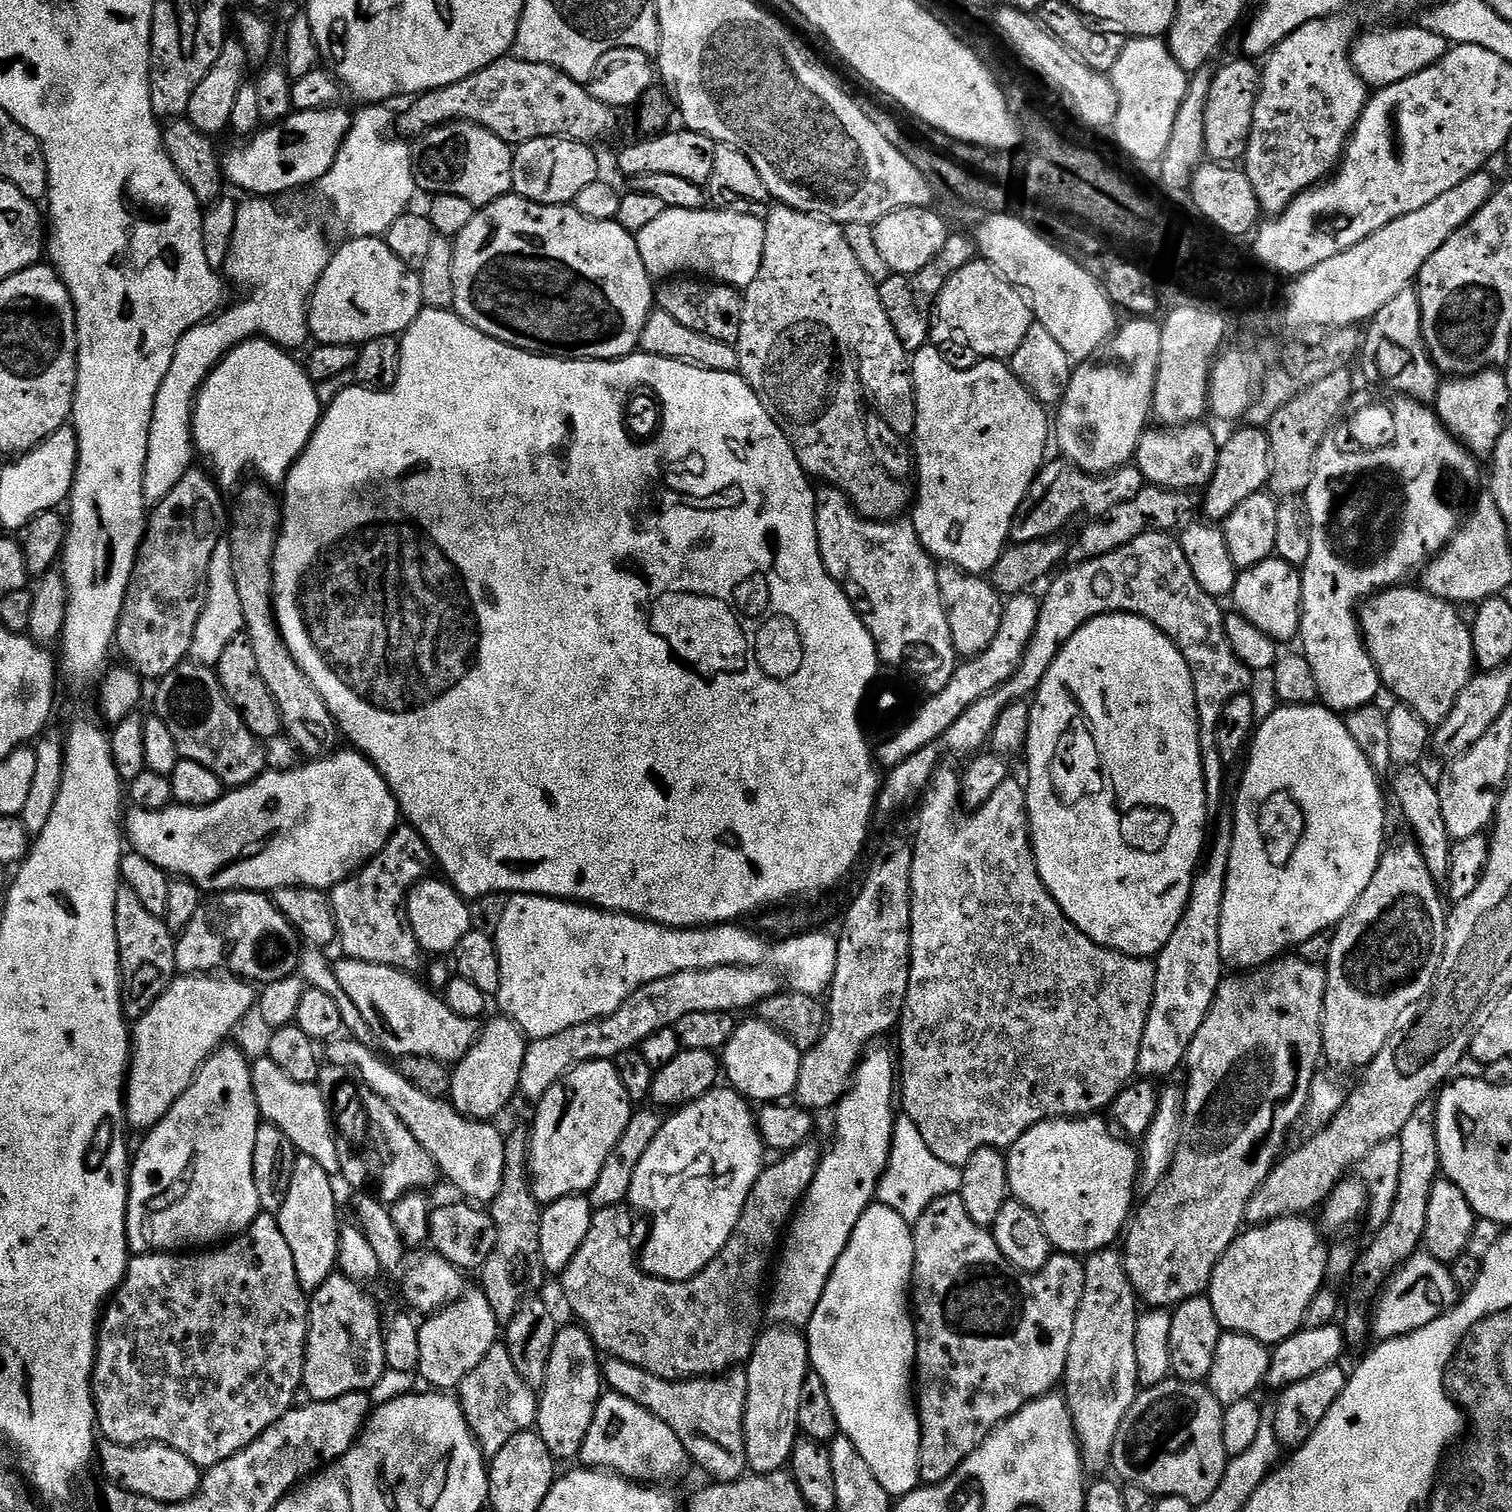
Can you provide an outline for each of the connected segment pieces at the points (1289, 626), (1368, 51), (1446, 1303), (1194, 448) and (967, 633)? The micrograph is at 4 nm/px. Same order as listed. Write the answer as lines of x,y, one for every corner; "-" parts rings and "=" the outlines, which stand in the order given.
1279,558
1258,562
1258,566
1243,569
1237,575
1230,600
1236,603
1233,604
1235,611
1254,622
1254,626
1258,626
1258,630
1262,630
1262,634
1266,634
1271,640
1295,641
1300,635
1301,575
1301,569
1297,565
1288,564
=
1384,28
1381,32
1357,35
1351,50
1354,70
1364,79
1369,89
1379,90
1402,82
1438,62
1447,54
1449,42
1427,30
1415,32
1412,28
=
1421,1250
1388,1277
1378,1299
1380,1301
1376,1304
1376,1313
1373,1311
1370,1316
1371,1331
1377,1341
1393,1340
1422,1330
1422,1326
1430,1326
1430,1322
1455,1308
1458,1303
1458,1289
1451,1267
=
1204,422
1152,426
1144,431
1138,442
1134,463
1149,485
1173,490
1200,490
1210,482
1218,466
1219,453
1218,439
=
944,566
938,571
938,590
942,594
942,606
948,611
950,638
954,642
957,657
982,654
982,650
989,648
998,634
1004,609
1004,600
991,579
964,572
961,568

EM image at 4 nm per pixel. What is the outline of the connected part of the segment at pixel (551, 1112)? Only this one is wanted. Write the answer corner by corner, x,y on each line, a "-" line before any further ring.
591,1060
579,1064
562,1077
557,1084
550,1086
546,1094
535,1105
536,1121
530,1124
530,1147
528,1150
528,1179
532,1182
534,1198
547,1206
558,1198
586,1194
598,1182
598,1174
610,1155
610,1150
618,1146
618,1138
630,1122
634,1105
618,1078
618,1070
611,1060

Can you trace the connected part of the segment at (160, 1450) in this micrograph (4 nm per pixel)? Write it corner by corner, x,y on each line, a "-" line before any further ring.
101,1443
98,1448
98,1464
104,1467
113,1485
122,1487
127,1492
150,1498
163,1504
185,1504
200,1490
202,1470
186,1454
174,1450
165,1444
121,1444

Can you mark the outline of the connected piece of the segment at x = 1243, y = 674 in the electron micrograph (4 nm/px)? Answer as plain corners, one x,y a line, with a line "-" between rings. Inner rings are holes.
1147,532
1110,554
1102,554
1102,558
1064,569
1064,573
1061,571
1047,585
1048,593
1040,600
1038,624
1034,626
1034,634
1018,670
1001,688
978,698
978,702
969,706
962,718
958,718
958,722
946,730
942,738
945,750
957,752
963,758
981,751
989,743
998,722
998,714
1002,714
1006,706
1019,700
1027,701
1035,693
1042,678
1046,678
1046,670
1054,666
1054,658
1058,658
1064,643
1082,625
1095,616
1126,612
1129,616
1141,616
1143,620
1149,620
1159,632
1166,634
1182,658
1186,658
1186,666
1190,666
1200,723
1200,753
1206,798
1209,809
1219,809
1220,795
1224,792
1226,765
1222,758
1218,758
1216,727
1226,702
1235,696
1245,695
1254,680
1254,673
1241,662
1238,654
1234,654
1234,650
1230,650
1224,629
1225,609
1220,608
1221,601
1198,584
1179,539
1166,532

